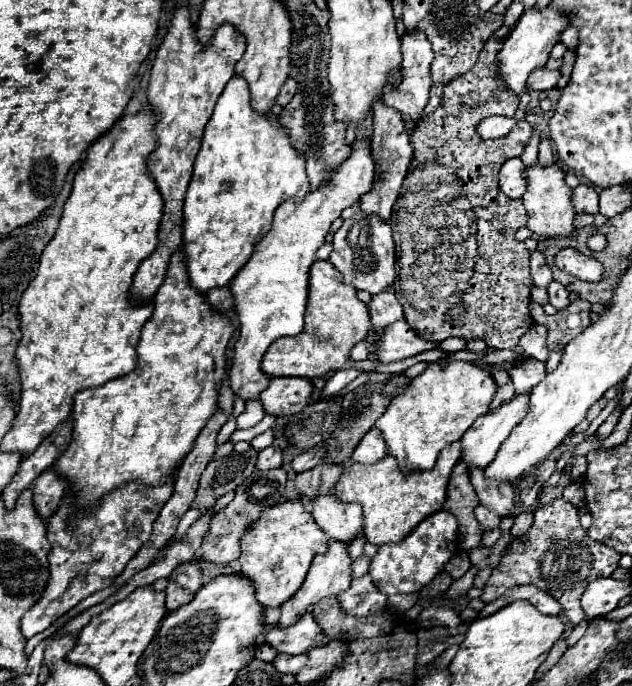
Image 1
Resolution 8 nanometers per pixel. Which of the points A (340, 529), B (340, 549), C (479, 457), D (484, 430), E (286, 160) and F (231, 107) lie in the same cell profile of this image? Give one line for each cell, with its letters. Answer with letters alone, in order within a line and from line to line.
A
B
C D
E F

